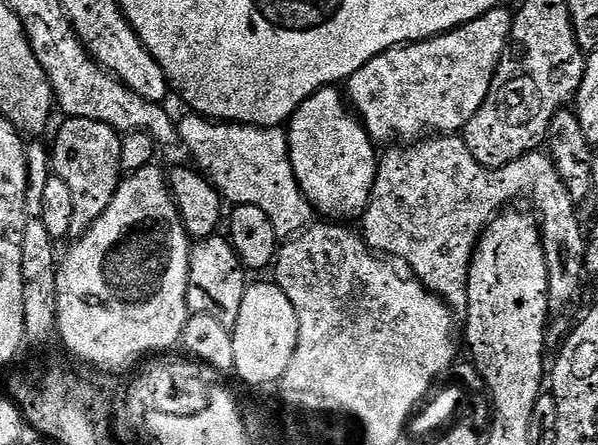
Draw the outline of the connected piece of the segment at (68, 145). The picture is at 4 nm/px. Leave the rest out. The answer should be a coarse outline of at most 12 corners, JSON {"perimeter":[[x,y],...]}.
{"perimeter":[[63,120],[54,177],[73,196],[78,240],[109,208],[122,141],[97,120]]}

